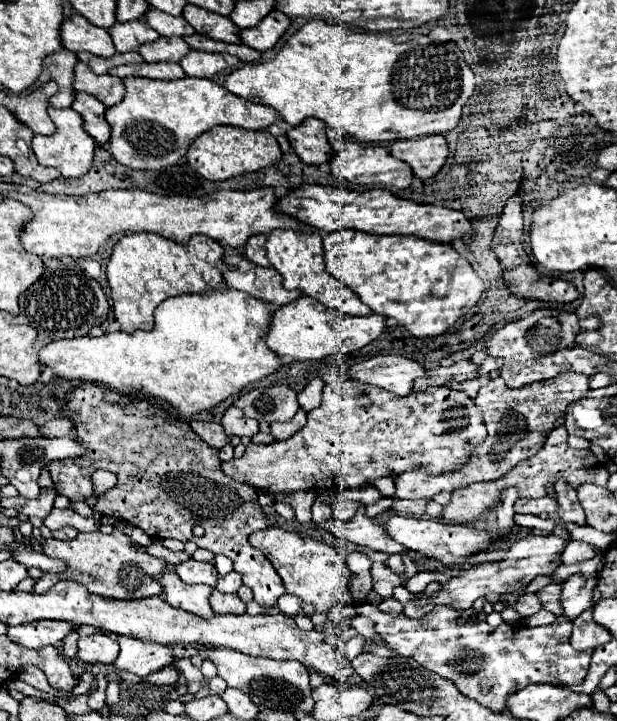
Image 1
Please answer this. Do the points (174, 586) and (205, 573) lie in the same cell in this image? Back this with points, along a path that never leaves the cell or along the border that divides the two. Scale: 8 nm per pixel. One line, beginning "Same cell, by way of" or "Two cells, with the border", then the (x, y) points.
Two cells, with the border (174, 569), (175, 572), (180, 576), (180, 579), (184, 581), (184, 583), (190, 585), (204, 584), (213, 588)

